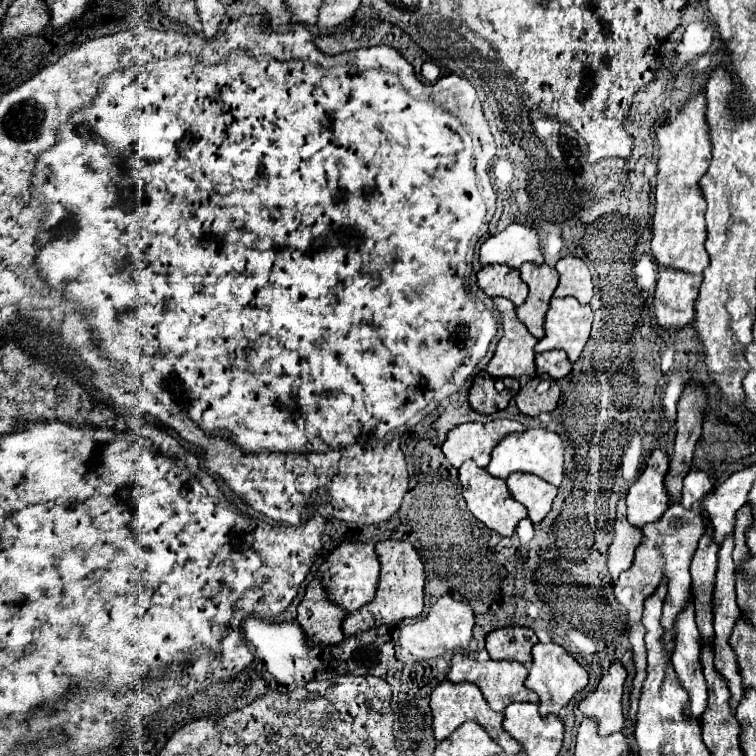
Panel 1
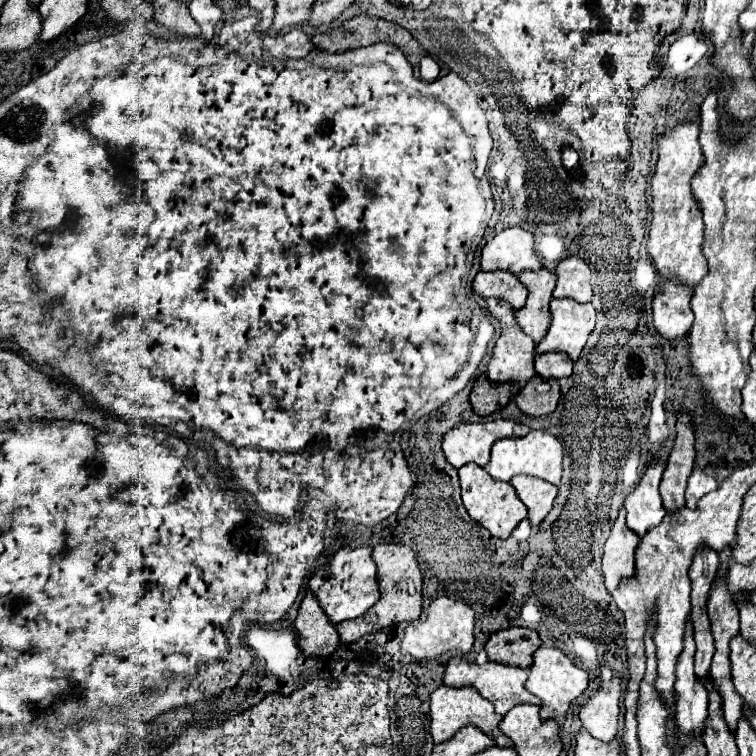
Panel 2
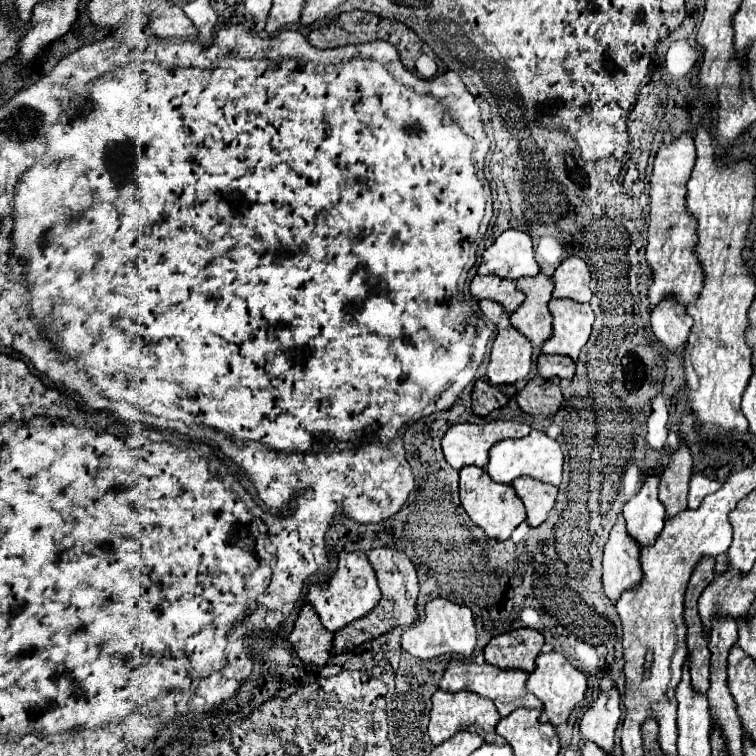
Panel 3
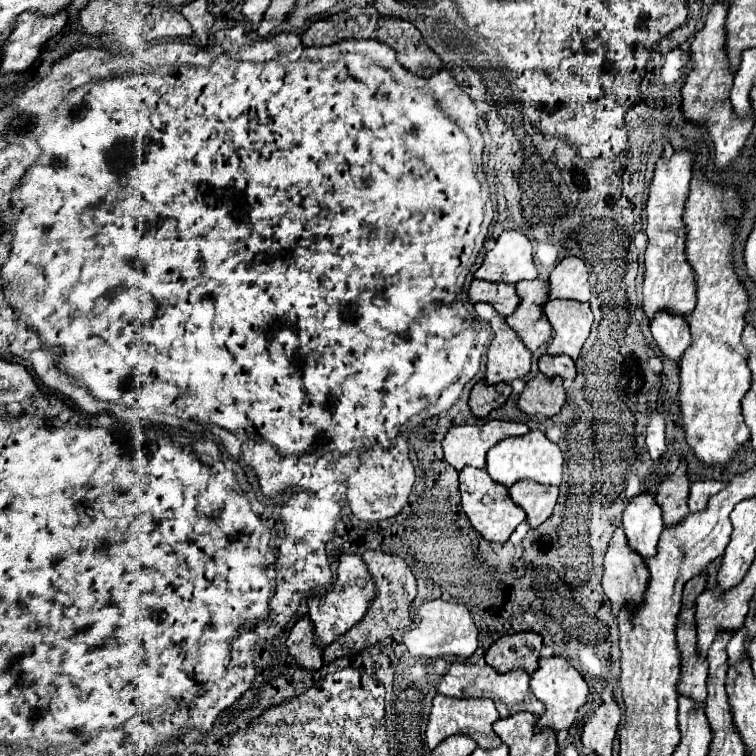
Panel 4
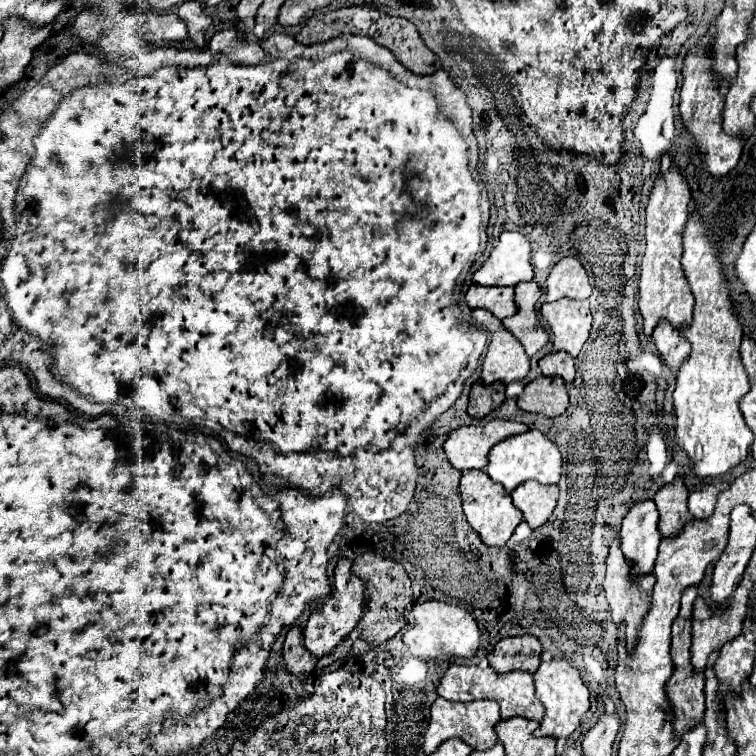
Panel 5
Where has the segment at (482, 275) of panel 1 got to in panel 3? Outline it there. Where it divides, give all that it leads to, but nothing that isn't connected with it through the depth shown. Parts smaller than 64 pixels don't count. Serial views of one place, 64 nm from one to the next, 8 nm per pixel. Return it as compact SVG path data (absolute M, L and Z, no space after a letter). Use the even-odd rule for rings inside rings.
M474 276L470 284L470 292L474 300L488 298L500 302L508 314L524 302L524 294L516 288L514 282L498 276Z

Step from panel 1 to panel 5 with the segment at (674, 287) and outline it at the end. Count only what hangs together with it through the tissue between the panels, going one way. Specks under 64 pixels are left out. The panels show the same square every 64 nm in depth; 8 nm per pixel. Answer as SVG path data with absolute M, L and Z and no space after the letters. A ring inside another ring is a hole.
M660 322L656 326L652 338L654 338L654 344L656 344L662 360L666 362L666 366L676 372L682 366L684 358L688 358L688 354L690 354L690 344L682 336L682 332L676 328L670 328L668 322Z

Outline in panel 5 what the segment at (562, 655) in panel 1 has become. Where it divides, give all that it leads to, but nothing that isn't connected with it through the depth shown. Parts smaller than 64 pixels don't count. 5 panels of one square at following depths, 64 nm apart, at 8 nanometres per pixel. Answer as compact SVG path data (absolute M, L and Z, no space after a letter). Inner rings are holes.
M564 660L542 662L534 674L534 682L536 682L536 698L542 702L546 710L540 728L534 732L534 736L552 736L556 740L570 738L572 732L580 726L584 714L590 710L590 700L588 700L590 692L584 686L578 670Z

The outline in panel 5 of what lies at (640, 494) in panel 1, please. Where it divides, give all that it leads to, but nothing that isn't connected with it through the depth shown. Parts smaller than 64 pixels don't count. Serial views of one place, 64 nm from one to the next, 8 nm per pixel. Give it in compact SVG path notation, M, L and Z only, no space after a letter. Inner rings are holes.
M652 500L638 502L630 508L620 528L620 550L632 564L632 578L652 574L654 560L658 554L658 510Z

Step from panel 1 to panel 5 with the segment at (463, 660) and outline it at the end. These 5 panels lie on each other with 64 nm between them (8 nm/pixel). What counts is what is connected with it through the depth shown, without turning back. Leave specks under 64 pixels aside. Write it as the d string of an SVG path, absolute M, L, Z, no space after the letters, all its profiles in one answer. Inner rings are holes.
M450 666L446 670L446 674L440 680L438 686L438 694L446 700L458 700L458 702L470 702L470 700L480 700L480 698L488 698L488 700L496 700L500 706L500 716L502 720L514 718L514 716L524 716L530 720L540 722L544 708L540 704L540 700L534 696L534 676L522 670L516 672L508 672L508 674L496 674L492 668L478 668L478 666Z

